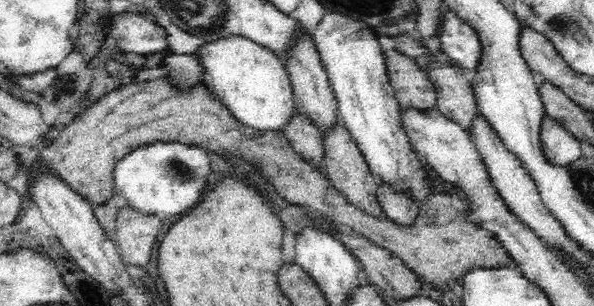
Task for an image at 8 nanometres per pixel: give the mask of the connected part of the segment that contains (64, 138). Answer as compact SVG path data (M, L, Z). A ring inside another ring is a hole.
M169 53L162 59L166 75L153 81L138 81L129 86L120 86L118 90L111 91L100 97L96 103L82 111L77 119L74 119L67 127L64 127L59 135L46 147L41 147L37 160L32 163L31 171L27 173L27 192L23 193L21 208L16 220L21 219L27 213L28 205L32 201L32 177L47 168L49 172L63 180L71 190L77 192L81 198L87 200L92 206L106 204L114 193L114 169L115 164L125 153L139 145L147 145L154 141L177 141L187 145L202 145L209 151L219 156L242 158L254 166L258 166L262 175L272 184L280 197L287 199L290 204L305 207L314 213L320 214L321 218L348 230L354 236L369 238L374 244L383 249L388 249L391 254L398 257L410 267L423 282L432 284L436 290L448 289L449 280L458 280L475 267L501 267L511 265L513 260L507 254L507 250L499 244L499 241L485 229L480 229L477 224L465 220L467 201L463 197L451 195L447 192L435 193L429 191L423 203L418 203L419 211L415 215L415 221L411 225L399 225L384 212L377 217L367 213L364 209L353 205L334 185L321 163L311 163L300 153L297 153L291 142L282 131L261 131L248 125L243 125L218 98L211 95L203 83L203 69L195 54L177 55Z

